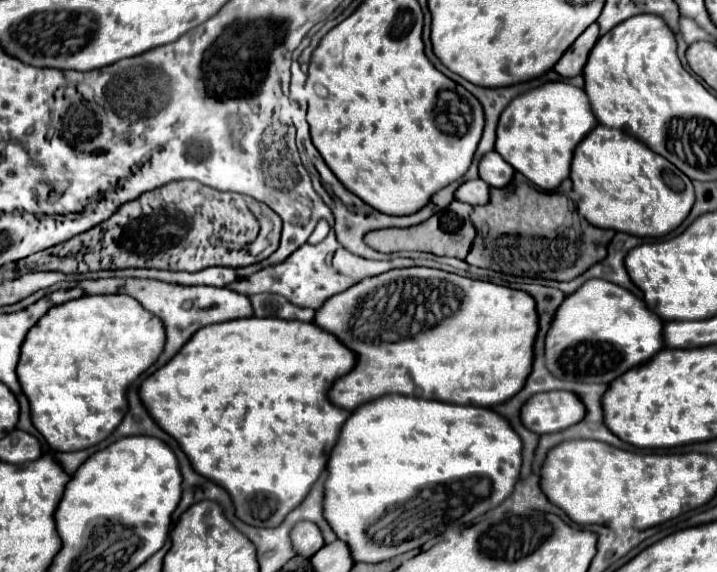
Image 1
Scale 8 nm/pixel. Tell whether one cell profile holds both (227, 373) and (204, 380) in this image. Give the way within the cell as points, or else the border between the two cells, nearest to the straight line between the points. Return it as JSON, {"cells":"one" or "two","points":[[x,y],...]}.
{"cells":"one","points":[[226,372]]}

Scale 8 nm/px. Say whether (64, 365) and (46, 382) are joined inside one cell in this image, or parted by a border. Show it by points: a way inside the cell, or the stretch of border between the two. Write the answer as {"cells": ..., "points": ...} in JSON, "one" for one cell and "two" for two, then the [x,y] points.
{"cells":"one","points":[[54,376]]}

